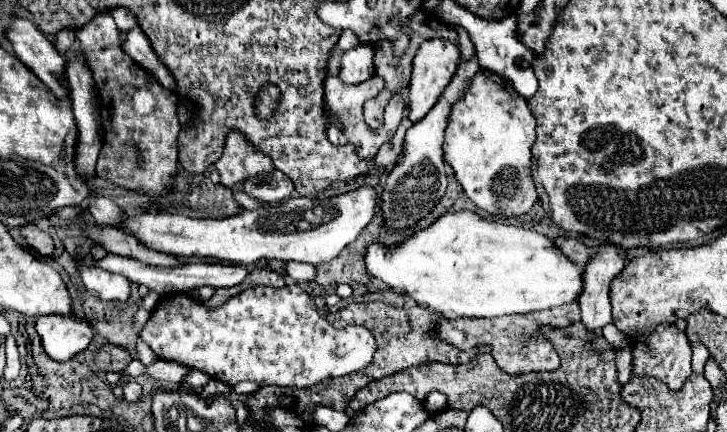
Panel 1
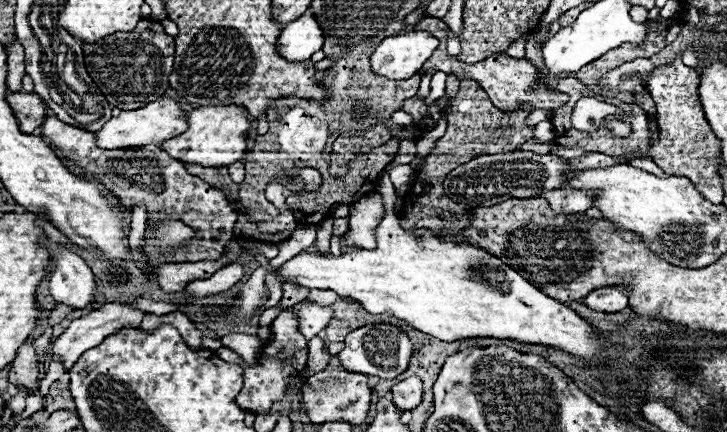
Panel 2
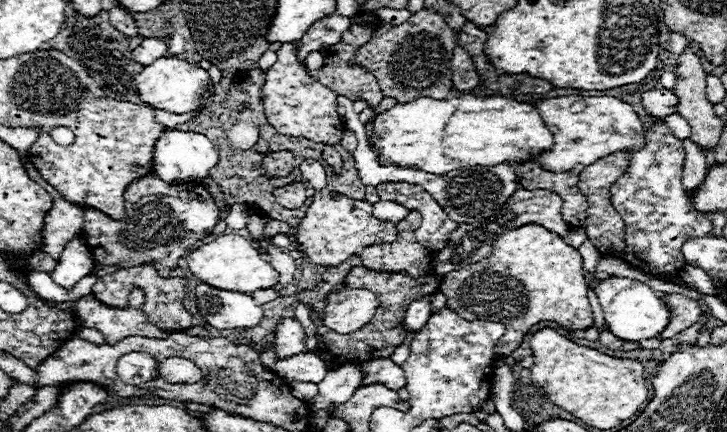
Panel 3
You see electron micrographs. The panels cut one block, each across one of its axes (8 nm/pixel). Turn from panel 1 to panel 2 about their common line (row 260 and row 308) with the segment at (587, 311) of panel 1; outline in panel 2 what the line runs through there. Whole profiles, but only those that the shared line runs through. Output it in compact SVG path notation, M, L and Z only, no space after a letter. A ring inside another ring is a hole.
M600 288L582 300L594 312L622 312L628 306L624 288Z

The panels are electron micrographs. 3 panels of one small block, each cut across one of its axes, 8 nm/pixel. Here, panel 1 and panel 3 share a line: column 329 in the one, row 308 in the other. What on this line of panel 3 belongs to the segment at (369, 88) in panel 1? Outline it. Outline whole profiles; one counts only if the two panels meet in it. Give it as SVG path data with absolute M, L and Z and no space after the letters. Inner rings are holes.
M135 288L131 292L129 301L128 308L108 308L96 302L96 298L92 298L90 294L80 302L76 302L76 314L82 326L100 330L108 344L120 342L120 338L126 338L130 334L142 334L142 336L154 336L154 338L162 338L168 334L156 328L154 324L150 324L148 318L144 316L141 309L144 293L140 288Z

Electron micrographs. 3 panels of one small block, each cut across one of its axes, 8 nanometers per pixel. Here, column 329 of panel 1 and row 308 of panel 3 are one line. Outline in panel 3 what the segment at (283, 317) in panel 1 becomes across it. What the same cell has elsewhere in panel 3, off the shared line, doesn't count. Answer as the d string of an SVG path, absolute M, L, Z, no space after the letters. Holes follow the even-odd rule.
M334 288L326 296L326 306L322 308L322 324L338 334L352 334L366 326L380 302L378 296L368 288Z

